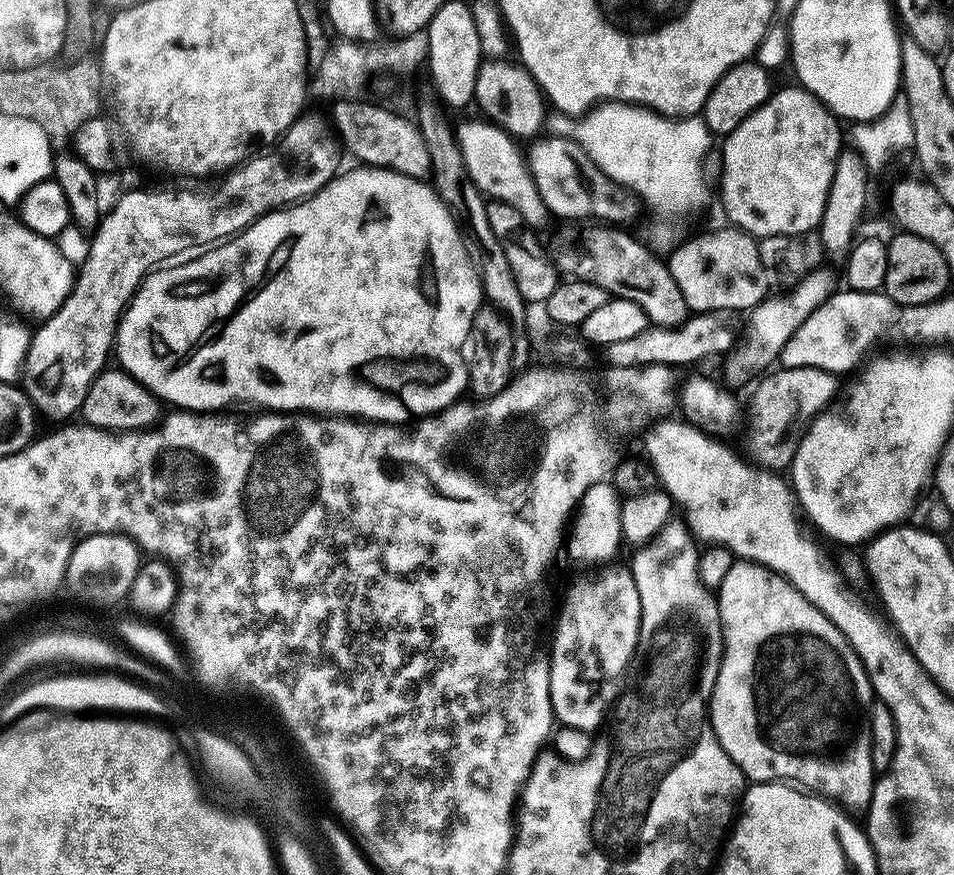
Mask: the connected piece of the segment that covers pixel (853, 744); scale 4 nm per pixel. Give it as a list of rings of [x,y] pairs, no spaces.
[[[740,558],[730,566],[730,570],[727,571],[718,587],[718,599],[720,624],[724,627],[724,658],[720,662],[720,673],[712,691],[710,719],[722,750],[726,750],[726,754],[730,754],[730,758],[742,769],[749,781],[791,782],[809,793],[819,794],[845,809],[867,809],[872,802],[872,789],[878,776],[878,769],[874,763],[872,725],[870,723],[870,705],[873,703],[874,693],[864,664],[856,657],[855,650],[848,645],[847,638],[830,623],[826,614],[818,611],[793,584],[789,584],[783,576],[779,576],[771,568],[755,564],[751,560]]]

